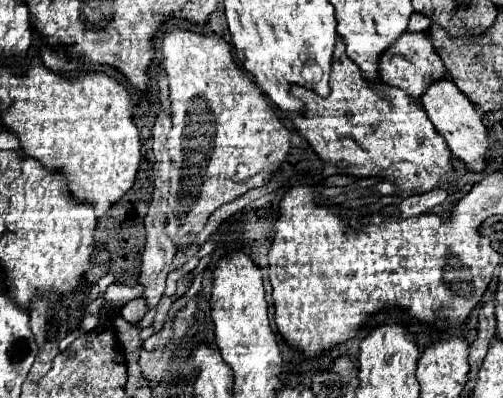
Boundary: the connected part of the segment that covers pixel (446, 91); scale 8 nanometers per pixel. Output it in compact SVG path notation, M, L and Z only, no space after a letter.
M447 77L433 81L431 87L427 87L427 93L419 101L421 101L427 117L439 131L439 135L447 141L451 155L465 161L471 171L483 171L485 155L487 155L487 145L485 145L487 127L483 125L483 111L479 107L475 107L469 101L469 97L465 93L461 93L459 87Z

